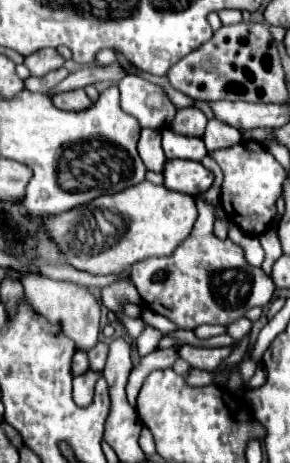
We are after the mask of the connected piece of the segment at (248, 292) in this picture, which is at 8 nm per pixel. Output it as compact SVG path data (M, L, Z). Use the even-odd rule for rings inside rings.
M196 198L196 206L198 206L196 226L192 234L182 242L182 246L178 246L170 258L148 258L134 264L130 274L130 280L138 288L144 306L166 316L170 322L174 322L178 328L184 328L184 330L194 330L200 324L228 326L240 320L250 308L266 306L274 294L274 282L268 274L264 274L262 268L250 266L244 258L244 252L232 240L228 238L220 240L214 236L212 226L216 220L216 206L206 202L204 198Z

